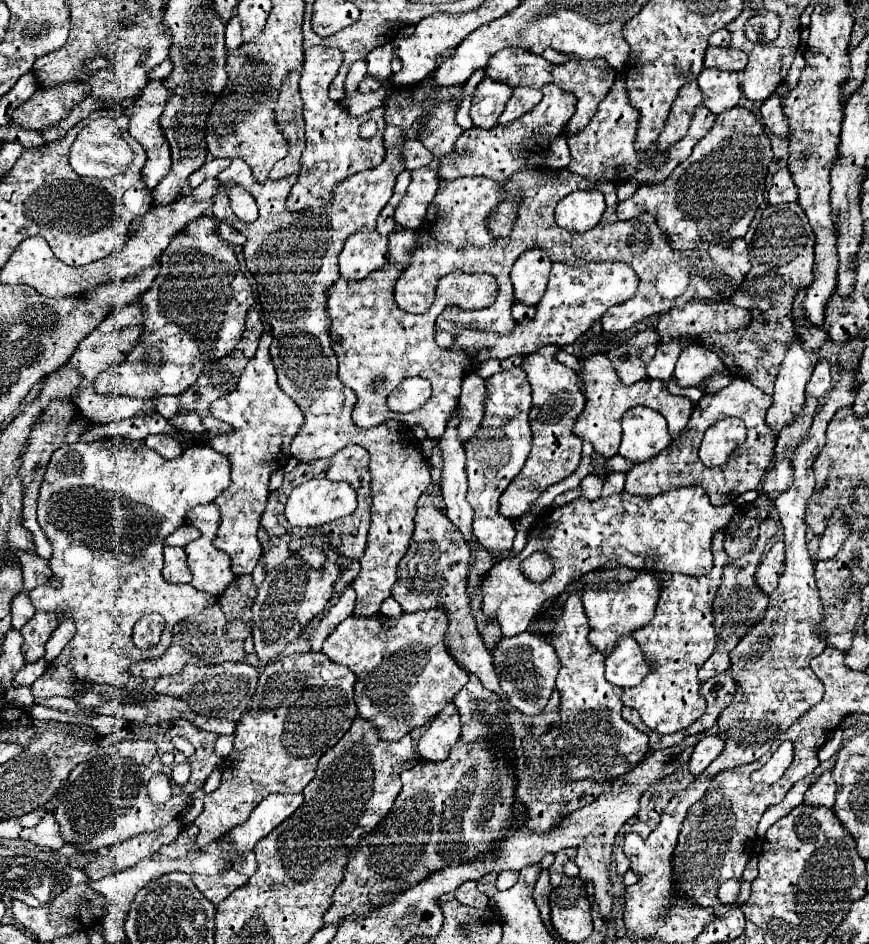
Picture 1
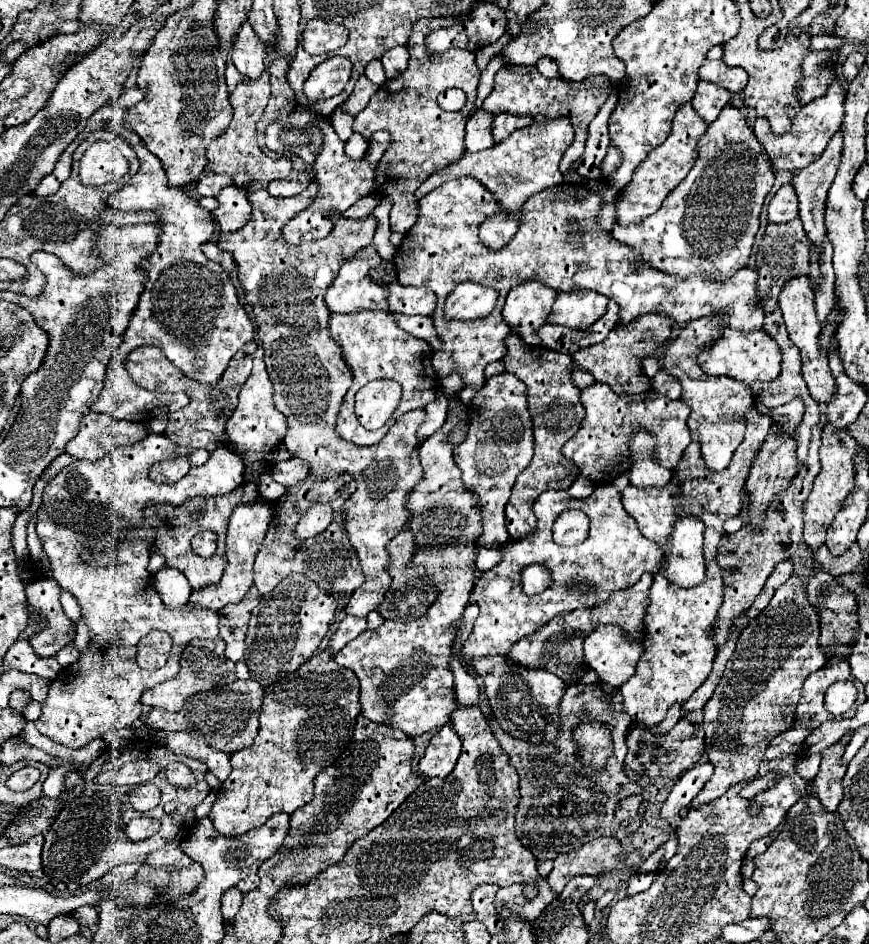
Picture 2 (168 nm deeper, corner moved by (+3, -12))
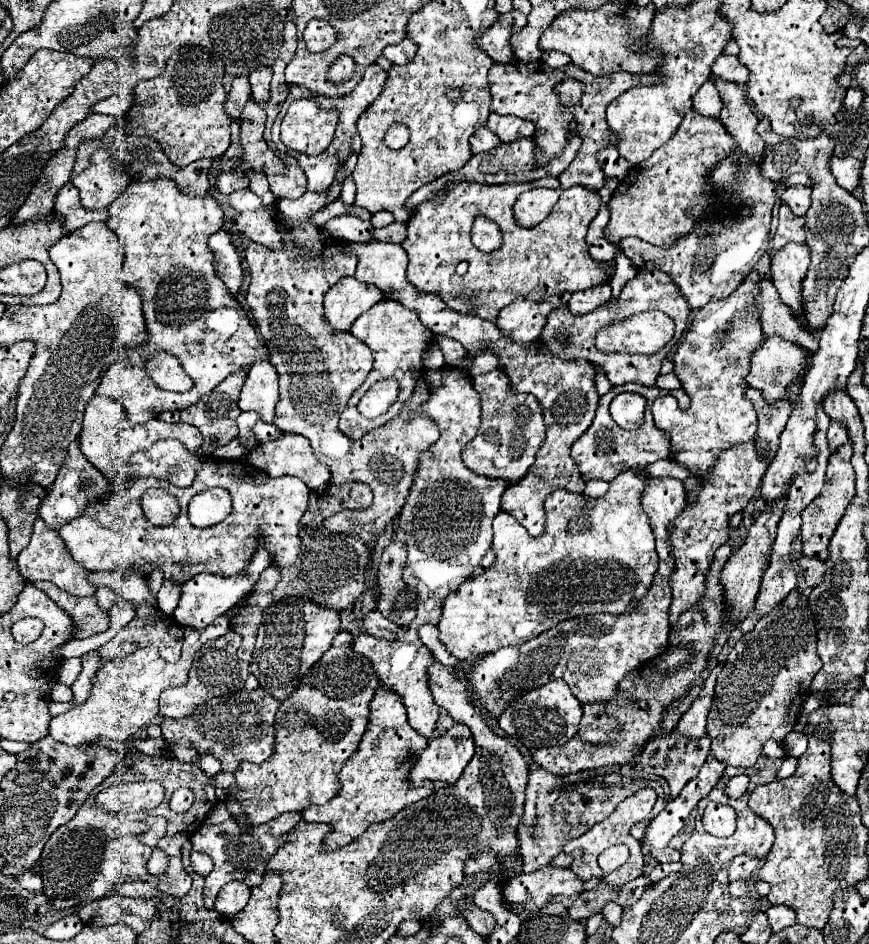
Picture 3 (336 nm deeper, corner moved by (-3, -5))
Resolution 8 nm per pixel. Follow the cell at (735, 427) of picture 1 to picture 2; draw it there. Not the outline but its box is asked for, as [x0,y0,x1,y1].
[664,316,754,470]

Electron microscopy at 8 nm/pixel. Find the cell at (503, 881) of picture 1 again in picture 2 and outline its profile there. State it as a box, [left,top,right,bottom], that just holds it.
[496,878,558,922]

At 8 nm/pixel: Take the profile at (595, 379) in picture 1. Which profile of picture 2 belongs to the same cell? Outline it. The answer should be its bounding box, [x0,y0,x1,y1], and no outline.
[562,384,690,484]

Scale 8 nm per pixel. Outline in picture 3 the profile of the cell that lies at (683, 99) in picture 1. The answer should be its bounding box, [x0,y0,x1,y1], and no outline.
[604,109,734,247]

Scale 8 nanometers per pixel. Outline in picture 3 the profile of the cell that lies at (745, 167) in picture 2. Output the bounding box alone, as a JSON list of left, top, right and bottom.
[618,77,778,309]

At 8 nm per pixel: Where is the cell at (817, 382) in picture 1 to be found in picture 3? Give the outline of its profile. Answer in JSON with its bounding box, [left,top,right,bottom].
[746,387,792,455]

